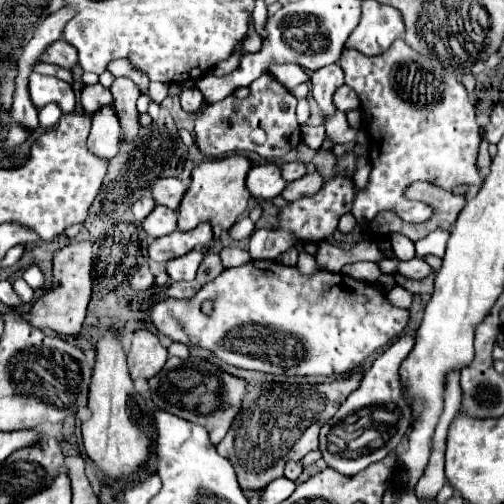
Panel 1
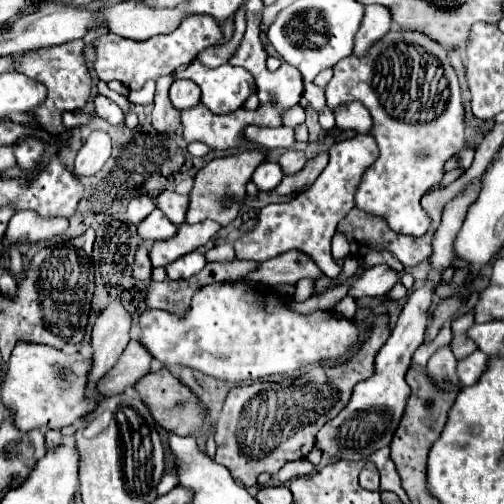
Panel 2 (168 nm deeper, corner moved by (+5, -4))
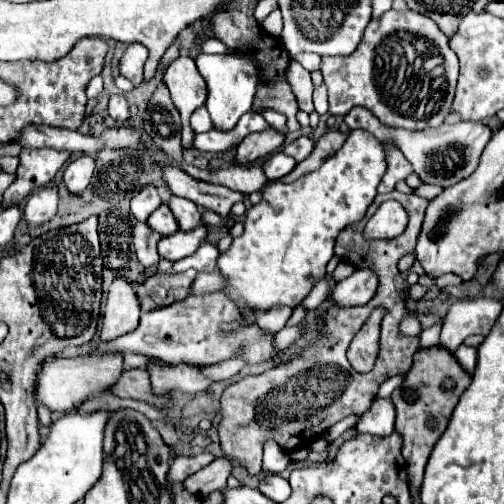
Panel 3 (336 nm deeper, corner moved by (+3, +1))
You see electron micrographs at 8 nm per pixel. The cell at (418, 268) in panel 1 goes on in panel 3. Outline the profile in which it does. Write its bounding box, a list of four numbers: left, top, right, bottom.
[330,269,378,307]

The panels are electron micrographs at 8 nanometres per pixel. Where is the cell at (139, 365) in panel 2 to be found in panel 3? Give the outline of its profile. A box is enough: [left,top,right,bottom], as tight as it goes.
[36,355,124,411]

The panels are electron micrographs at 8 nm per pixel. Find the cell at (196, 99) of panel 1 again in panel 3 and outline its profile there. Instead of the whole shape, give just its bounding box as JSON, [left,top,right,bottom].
[164,57,206,125]

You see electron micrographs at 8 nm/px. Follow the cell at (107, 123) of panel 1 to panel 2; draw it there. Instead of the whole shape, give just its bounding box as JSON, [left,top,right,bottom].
[74,132,112,176]

